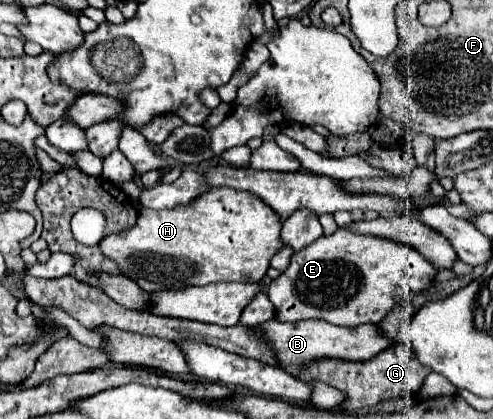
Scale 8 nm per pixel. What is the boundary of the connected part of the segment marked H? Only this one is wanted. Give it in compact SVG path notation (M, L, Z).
M210 188L182 208L140 208L138 220L126 232L100 240L102 254L114 260L128 278L144 278L162 286L206 286L212 282L258 282L270 258L282 248L282 222L258 196L234 188Z

